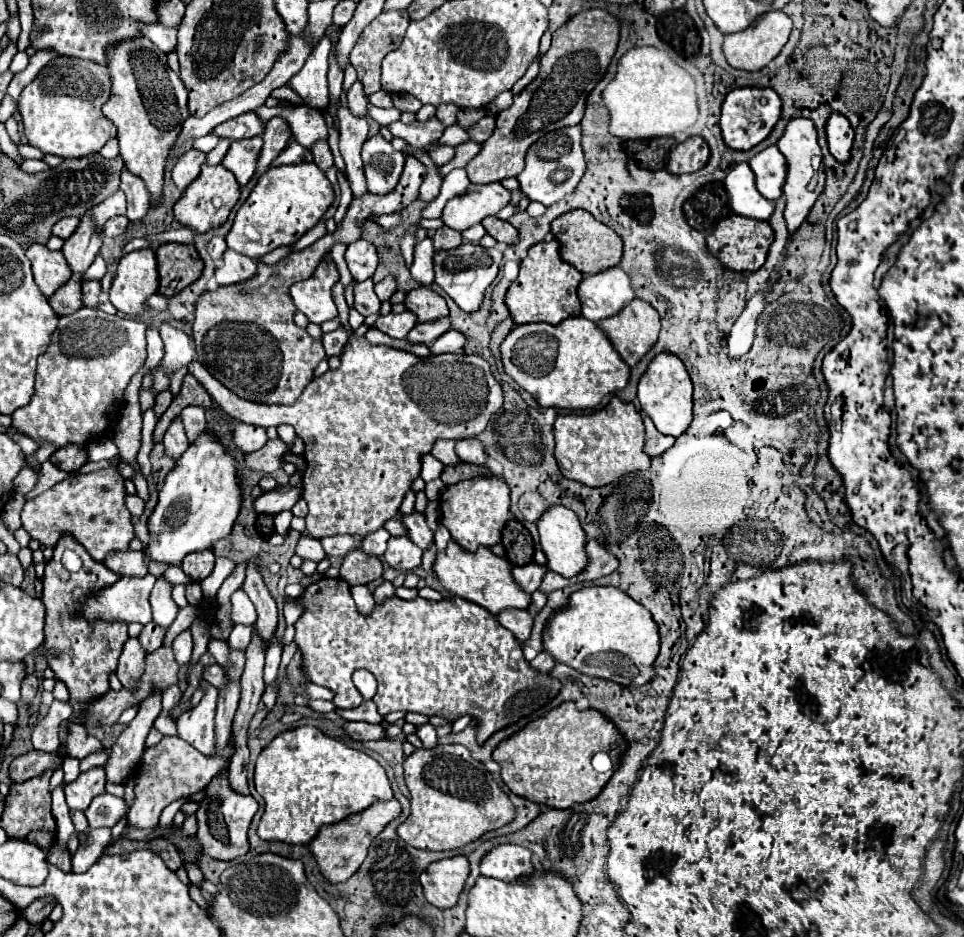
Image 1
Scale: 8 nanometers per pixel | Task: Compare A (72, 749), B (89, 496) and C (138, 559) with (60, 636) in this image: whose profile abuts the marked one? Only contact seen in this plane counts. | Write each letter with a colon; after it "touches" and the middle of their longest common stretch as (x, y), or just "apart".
A: touches (75, 721)
B: touches (81, 544)
C: touches (110, 569)

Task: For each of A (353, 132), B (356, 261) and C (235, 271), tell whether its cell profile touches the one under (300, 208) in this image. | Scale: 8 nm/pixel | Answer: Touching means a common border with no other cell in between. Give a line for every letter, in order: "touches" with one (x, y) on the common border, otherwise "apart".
A: apart
B: apart
C: touches (242, 253)

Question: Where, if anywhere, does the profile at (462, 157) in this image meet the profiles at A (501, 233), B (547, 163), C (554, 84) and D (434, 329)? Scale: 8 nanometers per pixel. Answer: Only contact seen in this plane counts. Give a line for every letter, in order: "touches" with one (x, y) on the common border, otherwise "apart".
A: apart
B: apart
C: touches (474, 156)
D: apart

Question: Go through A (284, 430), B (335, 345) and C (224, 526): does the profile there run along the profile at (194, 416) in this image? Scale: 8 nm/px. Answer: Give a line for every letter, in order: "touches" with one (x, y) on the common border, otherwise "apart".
A: apart
B: apart
C: touches (197, 437)

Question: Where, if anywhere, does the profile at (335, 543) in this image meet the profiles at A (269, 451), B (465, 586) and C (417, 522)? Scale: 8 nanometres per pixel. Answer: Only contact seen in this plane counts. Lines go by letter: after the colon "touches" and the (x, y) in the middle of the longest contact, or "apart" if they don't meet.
A: apart
B: apart
C: apart

